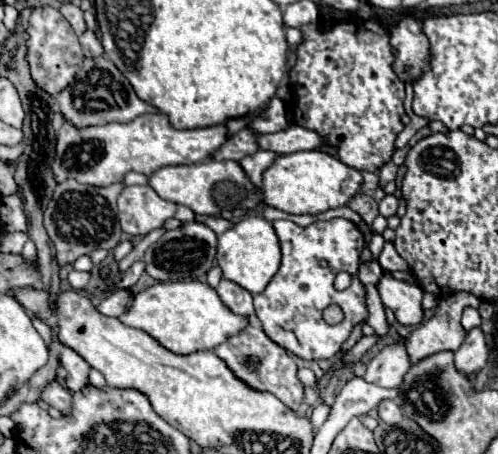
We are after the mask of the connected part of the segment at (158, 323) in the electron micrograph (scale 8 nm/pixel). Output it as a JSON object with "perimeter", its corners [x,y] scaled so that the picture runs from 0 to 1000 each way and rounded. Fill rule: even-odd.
{"perimeter":[[[351,619],[351,623],[311,623],[271,650],[267,672],[251,685],[239,707],[255,720],[283,725],[299,733],[319,760],[355,778],[384,782],[396,773],[420,773],[452,756],[460,742],[476,738],[500,716],[496,703],[468,694],[440,659],[432,637],[404,619]]]}

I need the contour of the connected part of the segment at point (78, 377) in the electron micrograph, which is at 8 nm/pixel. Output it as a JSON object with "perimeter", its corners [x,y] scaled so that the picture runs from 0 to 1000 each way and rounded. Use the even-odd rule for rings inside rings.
{"perimeter":[[[127,764],[122,773],[122,804],[135,813],[135,852],[139,861],[159,861],[163,852],[171,852],[179,839],[175,839],[175,822],[179,822],[179,800],[155,778],[147,773],[143,764]]]}

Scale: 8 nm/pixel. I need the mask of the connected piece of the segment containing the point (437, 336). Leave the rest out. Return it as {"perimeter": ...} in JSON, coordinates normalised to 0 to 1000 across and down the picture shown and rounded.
{"perimeter":[[[910,645],[898,659],[882,663],[882,676],[878,676],[873,694],[861,707],[853,707],[849,716],[841,716],[837,725],[829,725],[829,733],[809,747],[809,760],[817,769],[817,782],[821,782],[825,800],[841,800],[845,791],[853,791],[861,782],[873,782],[878,773],[918,773],[926,764],[934,738],[938,738],[934,725],[922,711],[926,689],[930,689],[934,676],[962,676],[962,672],[966,672],[966,659],[958,659],[946,645]]]}

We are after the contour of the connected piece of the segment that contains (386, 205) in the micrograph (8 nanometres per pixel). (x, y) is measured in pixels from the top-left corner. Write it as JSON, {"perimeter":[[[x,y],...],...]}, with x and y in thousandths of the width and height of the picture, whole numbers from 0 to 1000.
{"perimeter":[[[773,430],[769,443],[761,443],[761,469],[769,478],[785,478],[797,465],[797,434],[793,430]]]}

